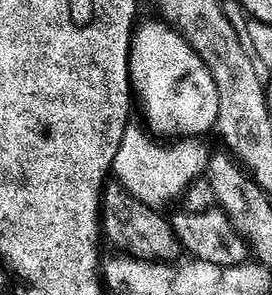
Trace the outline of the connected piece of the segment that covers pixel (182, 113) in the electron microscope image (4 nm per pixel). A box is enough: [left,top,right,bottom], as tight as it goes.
[131,21,217,132]

